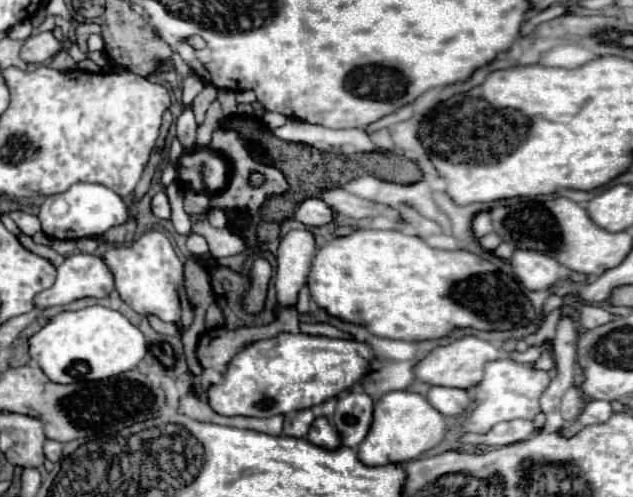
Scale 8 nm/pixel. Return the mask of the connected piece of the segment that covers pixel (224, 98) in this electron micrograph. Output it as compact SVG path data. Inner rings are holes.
M225 89L218 90L217 99L221 104L222 111L226 117L234 115L237 111L236 94Z

